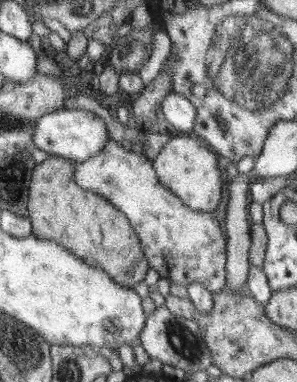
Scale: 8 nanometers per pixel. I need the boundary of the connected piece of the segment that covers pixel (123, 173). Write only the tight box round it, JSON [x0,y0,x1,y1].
[76,139,227,293]

